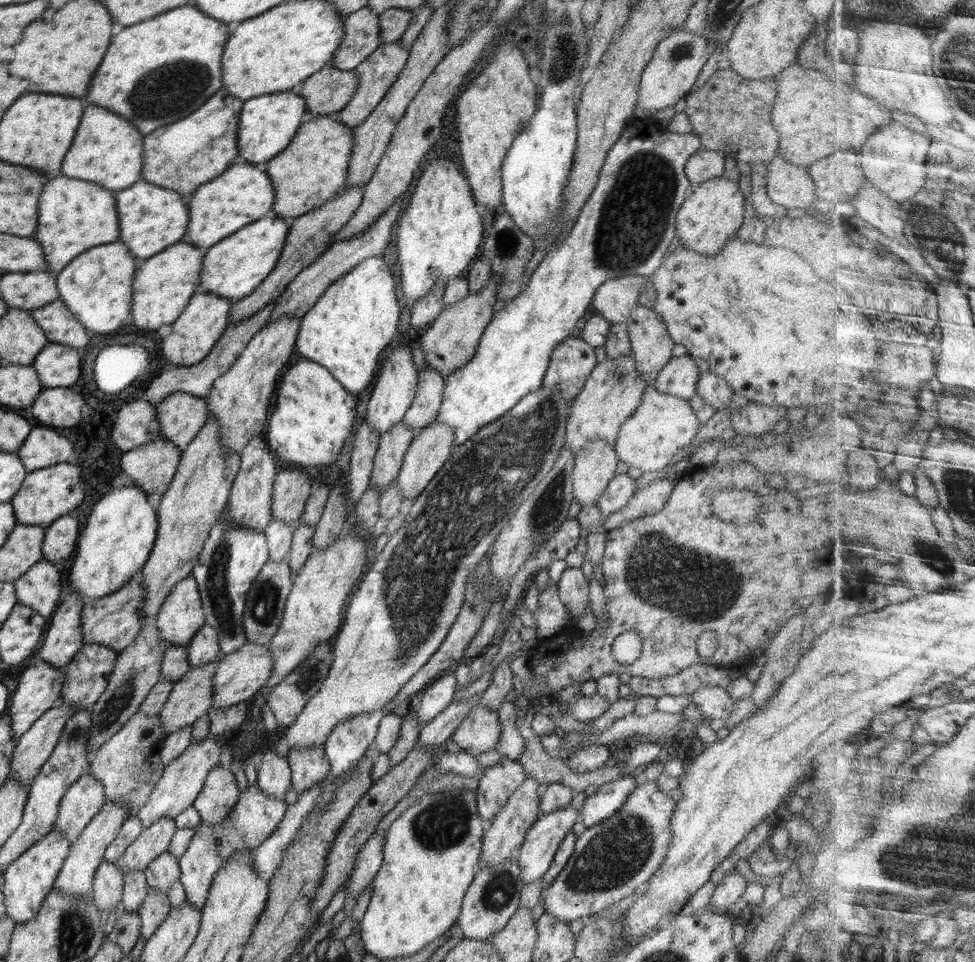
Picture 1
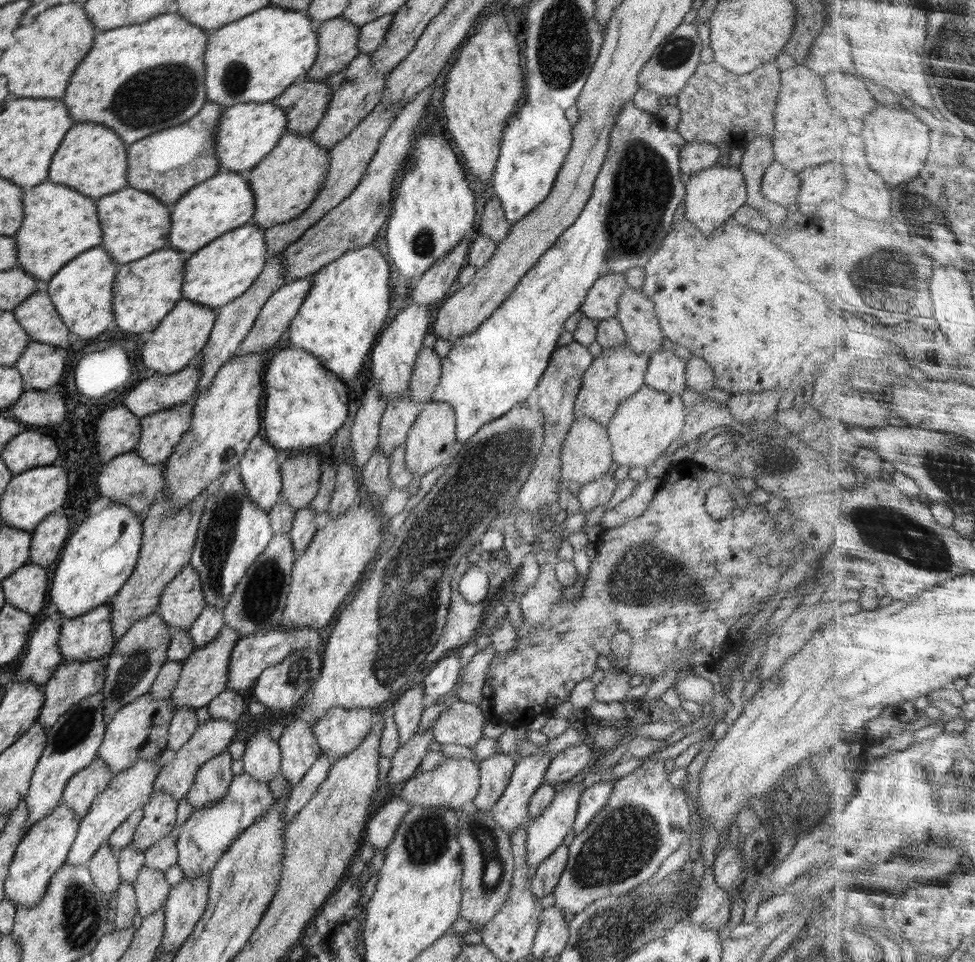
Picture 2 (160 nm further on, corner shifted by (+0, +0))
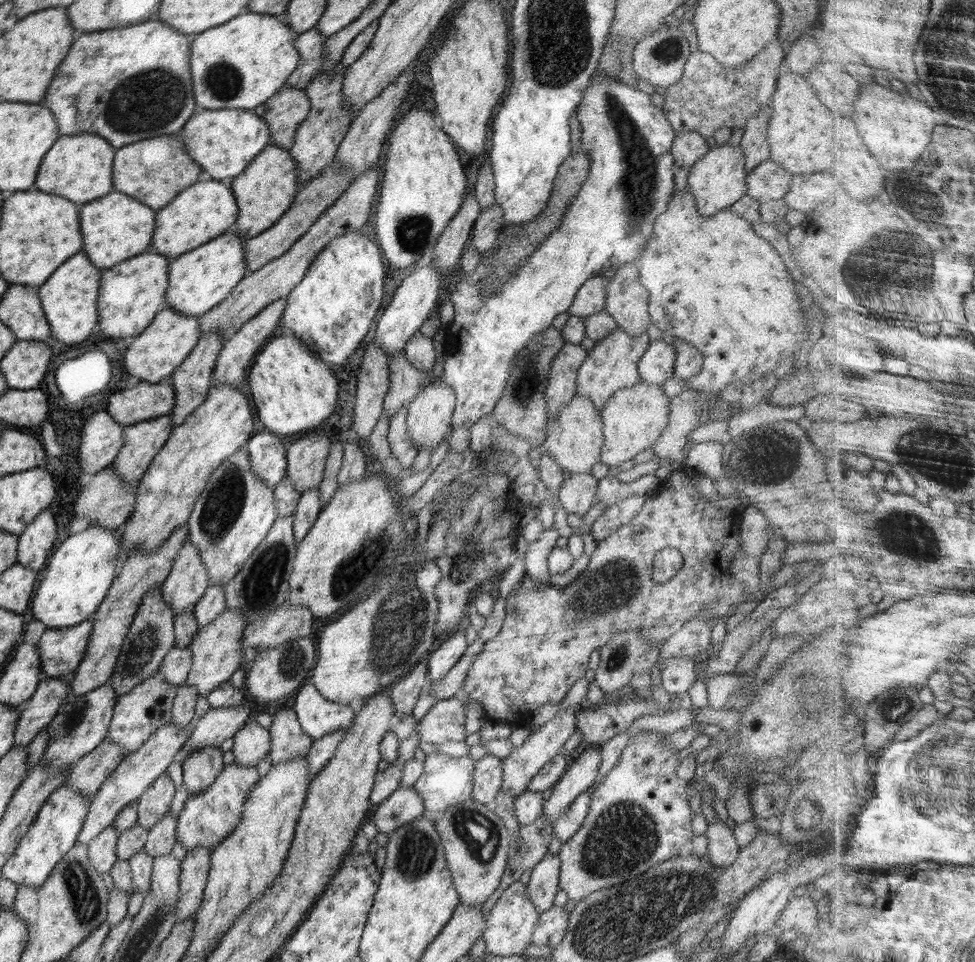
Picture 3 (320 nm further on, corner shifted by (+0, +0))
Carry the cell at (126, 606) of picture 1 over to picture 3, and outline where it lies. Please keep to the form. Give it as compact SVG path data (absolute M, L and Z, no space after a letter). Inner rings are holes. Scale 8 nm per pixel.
M89 617L70 628L46 629L37 642L42 676L62 679L73 673L84 658L92 627Z

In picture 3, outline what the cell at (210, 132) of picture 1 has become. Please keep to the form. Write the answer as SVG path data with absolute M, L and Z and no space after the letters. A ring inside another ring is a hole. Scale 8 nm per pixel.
M177 133L133 142L117 149L113 158L112 182L114 191L126 194L128 197L157 211L176 198L187 186L193 185L201 172L203 172L202 167L189 157L187 150L183 148L182 137Z

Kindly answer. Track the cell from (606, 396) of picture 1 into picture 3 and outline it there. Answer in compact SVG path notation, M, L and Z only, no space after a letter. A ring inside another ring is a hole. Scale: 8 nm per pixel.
M624 329L613 330L602 340L595 342L592 350L587 352L586 358L579 366L577 374L577 395L586 396L592 406L601 413L608 402L608 398L617 390L634 386L641 382L638 363L644 351L648 348L650 338L647 333L629 335Z

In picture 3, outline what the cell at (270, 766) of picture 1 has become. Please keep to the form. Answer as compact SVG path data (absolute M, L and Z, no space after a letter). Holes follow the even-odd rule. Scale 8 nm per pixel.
M255 720L247 723L234 735L232 752L235 763L240 766L256 766L270 752L269 729Z

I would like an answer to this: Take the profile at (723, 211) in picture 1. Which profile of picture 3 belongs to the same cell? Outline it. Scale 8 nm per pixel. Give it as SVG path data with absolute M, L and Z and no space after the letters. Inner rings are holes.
M724 143L717 144L717 147L706 151L706 154L691 166L687 178L687 187L690 194L694 196L698 214L703 217L711 217L719 210L729 208L729 206L738 202L742 196L747 195L747 173L741 146L737 147Z

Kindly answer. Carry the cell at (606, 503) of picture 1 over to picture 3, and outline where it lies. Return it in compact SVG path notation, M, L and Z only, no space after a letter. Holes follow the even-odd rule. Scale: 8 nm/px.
M589 473L567 474L565 482L560 485L557 496L559 506L567 513L584 516L595 504L595 494L599 480Z

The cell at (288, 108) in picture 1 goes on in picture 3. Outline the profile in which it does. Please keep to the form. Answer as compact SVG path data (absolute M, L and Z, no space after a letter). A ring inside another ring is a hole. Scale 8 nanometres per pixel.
M250 109L198 110L184 124L179 136L189 157L216 182L231 181L242 174L252 159L271 144L269 124Z

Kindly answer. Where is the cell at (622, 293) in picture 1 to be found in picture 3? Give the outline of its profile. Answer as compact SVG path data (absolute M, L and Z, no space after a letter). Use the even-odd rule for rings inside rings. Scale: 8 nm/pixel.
M602 275L588 279L578 289L572 304L568 307L571 316L587 317L605 310L606 285L609 278Z

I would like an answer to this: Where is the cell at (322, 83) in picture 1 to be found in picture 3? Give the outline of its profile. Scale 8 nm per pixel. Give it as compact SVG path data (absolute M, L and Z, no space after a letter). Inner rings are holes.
M284 84L252 111L269 124L271 144L289 149L294 144L296 129L310 112L310 107L305 89Z

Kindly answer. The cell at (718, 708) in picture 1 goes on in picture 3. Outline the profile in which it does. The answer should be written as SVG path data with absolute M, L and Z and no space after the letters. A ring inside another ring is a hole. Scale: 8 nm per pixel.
M670 657L663 663L660 663L660 658L658 658L658 663L662 674L662 687L670 694L688 693L698 680L697 664L688 657Z

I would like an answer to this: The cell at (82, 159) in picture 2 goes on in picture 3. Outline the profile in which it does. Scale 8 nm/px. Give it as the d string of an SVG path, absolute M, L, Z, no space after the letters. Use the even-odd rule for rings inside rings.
M97 134L60 135L42 158L34 188L42 193L64 197L78 205L114 191L112 165L117 149Z

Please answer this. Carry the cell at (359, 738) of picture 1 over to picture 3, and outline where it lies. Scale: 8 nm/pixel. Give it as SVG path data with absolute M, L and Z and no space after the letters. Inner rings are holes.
M309 682L298 690L294 702L293 709L302 730L314 740L334 731L346 732L355 719L349 705L325 699Z

